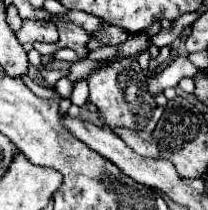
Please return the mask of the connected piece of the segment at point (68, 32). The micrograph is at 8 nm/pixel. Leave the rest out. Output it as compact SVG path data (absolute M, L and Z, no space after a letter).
M54 23L54 25L58 27L58 35L60 35L58 45L60 47L70 47L78 55L84 57L86 55L86 43L90 41L90 35L74 23Z

